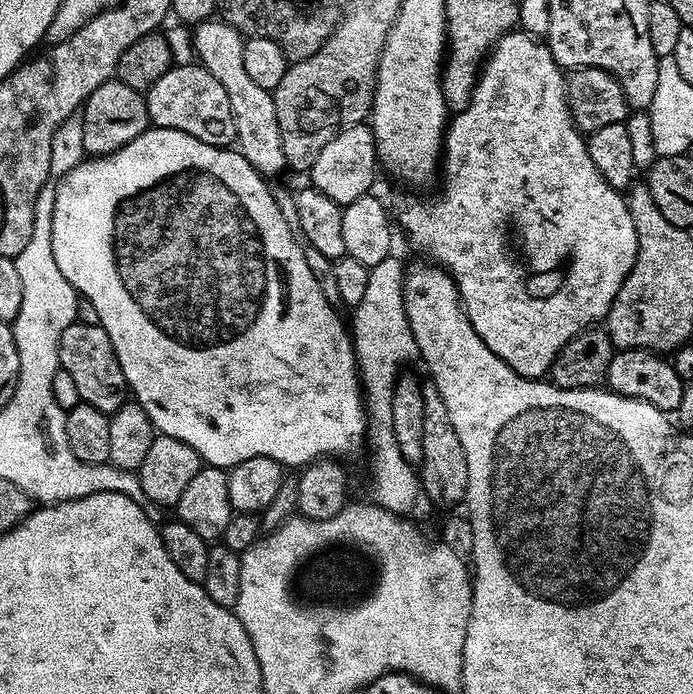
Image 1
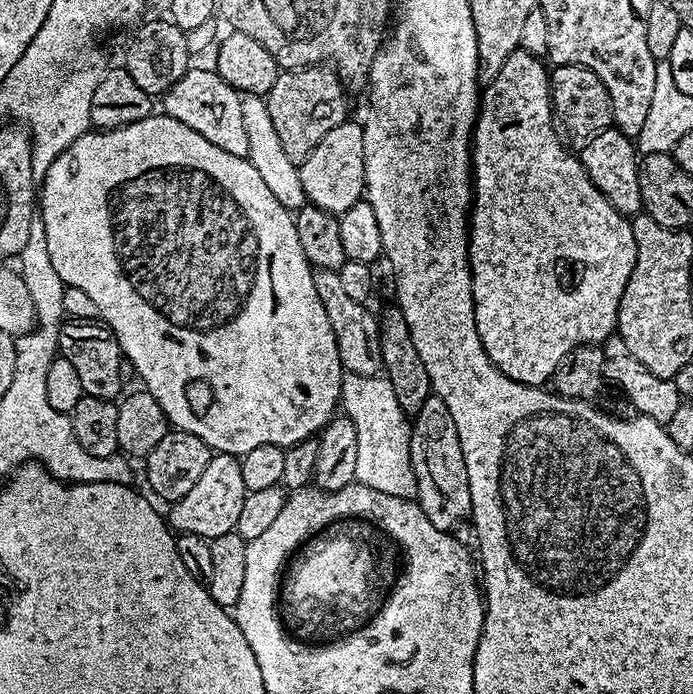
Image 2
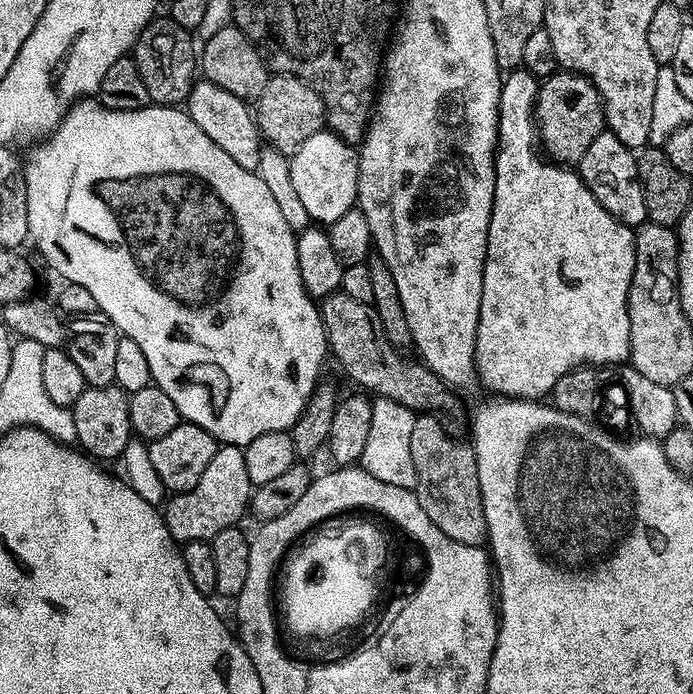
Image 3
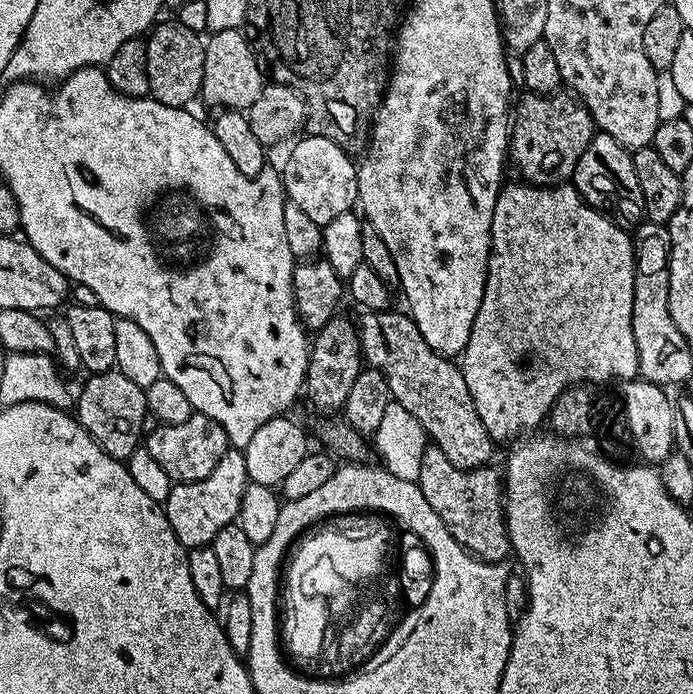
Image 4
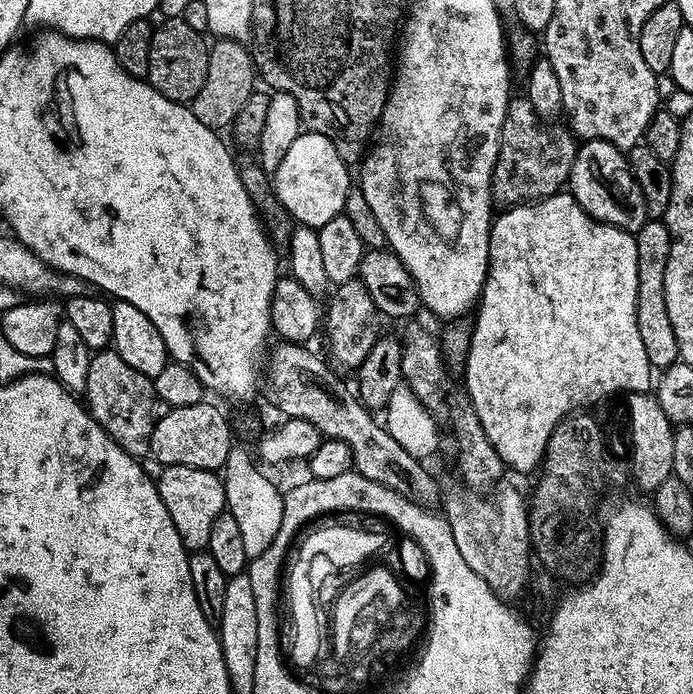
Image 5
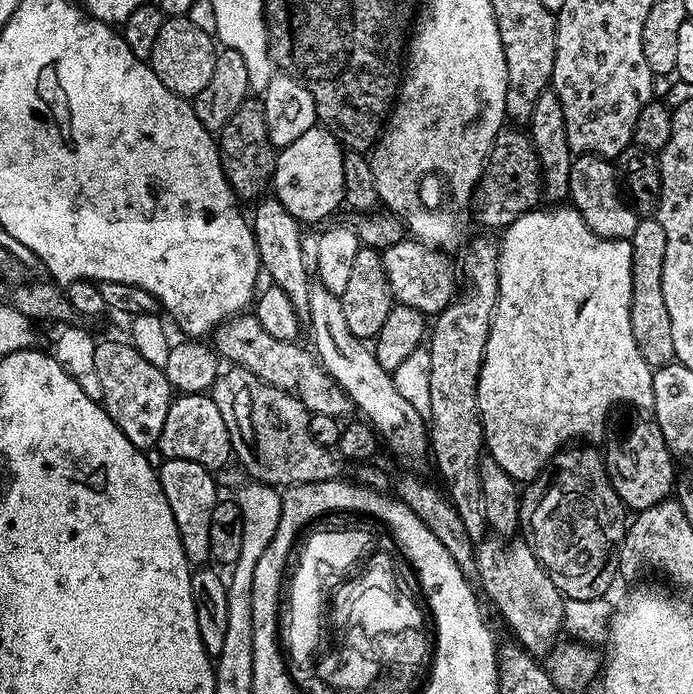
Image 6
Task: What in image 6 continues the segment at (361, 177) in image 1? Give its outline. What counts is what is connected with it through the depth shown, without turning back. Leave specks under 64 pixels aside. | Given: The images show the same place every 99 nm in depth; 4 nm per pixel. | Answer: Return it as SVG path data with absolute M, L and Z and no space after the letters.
M323 126L306 130L302 138L279 149L274 160L274 195L301 225L316 224L324 220L336 207L344 204L342 162L345 149L333 132Z

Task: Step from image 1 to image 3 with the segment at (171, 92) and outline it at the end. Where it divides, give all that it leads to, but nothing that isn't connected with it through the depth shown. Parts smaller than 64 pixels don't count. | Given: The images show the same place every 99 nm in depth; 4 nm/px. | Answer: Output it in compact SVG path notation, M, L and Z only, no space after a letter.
M201 79L193 83L192 91L188 93L186 111L192 117L193 122L200 127L206 140L211 140L215 147L234 154L236 161L244 168L256 169L262 147L262 137L260 129L256 126L253 109L245 101L230 94L230 90L222 90L222 86Z

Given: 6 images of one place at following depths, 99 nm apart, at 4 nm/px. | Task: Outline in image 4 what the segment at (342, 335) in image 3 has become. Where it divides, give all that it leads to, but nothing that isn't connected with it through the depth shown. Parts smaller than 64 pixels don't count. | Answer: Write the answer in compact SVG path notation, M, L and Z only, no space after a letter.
M405 311L363 313L361 320L358 320L358 331L360 334L361 357L371 368L384 375L385 382L388 383L388 395L395 403L406 406L418 422L422 422L429 441L454 462L454 466L459 468L483 468L489 463L492 456L494 441L492 435L482 426L482 418L478 418L478 410L474 410L474 398L470 398L470 389L466 387L466 378L460 372L459 363L453 362L449 357L439 356L430 349L426 338L422 337L422 332L413 322L411 316Z

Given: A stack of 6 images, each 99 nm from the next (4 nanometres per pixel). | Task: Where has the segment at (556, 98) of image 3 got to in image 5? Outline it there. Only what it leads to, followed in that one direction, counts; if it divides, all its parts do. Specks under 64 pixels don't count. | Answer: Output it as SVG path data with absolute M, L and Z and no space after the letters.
M513 95L509 99L492 175L492 198L497 205L515 206L545 200L567 185L578 141L567 127L552 127L556 126L542 123L526 95Z

